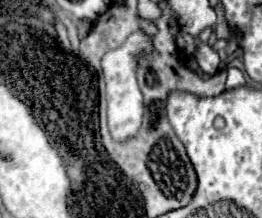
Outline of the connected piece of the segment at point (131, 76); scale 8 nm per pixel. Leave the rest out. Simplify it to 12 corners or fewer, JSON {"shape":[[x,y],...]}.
{"shape":[[134,31],[102,59],[108,127],[116,141],[140,131],[136,69],[154,53]]}

